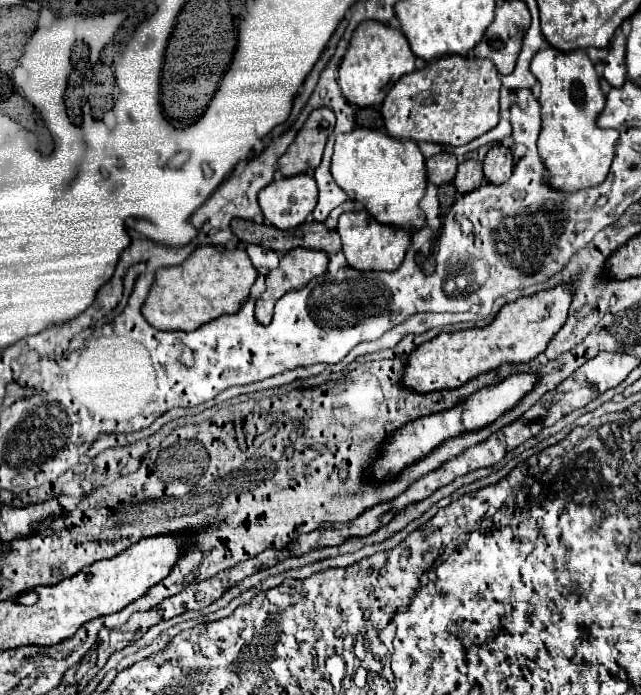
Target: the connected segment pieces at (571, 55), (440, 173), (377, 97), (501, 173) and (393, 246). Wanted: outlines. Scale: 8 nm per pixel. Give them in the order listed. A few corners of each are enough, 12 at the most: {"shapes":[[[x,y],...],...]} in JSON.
{"shapes":[[[583,49],[533,57],[549,187],[601,185],[619,131]],[[439,153],[425,161],[427,179],[433,185],[451,183],[457,159]],[[363,21],[339,65],[343,97],[383,103],[415,71],[399,29]],[[489,149],[483,171],[489,183],[505,183],[513,173],[511,149]],[[367,211],[343,213],[347,263],[395,271],[409,231],[381,225]]]}

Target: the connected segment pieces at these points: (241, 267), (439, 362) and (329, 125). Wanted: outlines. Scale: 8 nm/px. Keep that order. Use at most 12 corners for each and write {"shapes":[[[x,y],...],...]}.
{"shapes":[[[197,247],[155,271],[145,319],[195,331],[257,279],[243,249]],[[573,287],[521,297],[483,329],[411,351],[403,387],[451,389],[541,355]],[[315,109],[279,159],[283,177],[319,167],[335,127],[331,109]]]}

